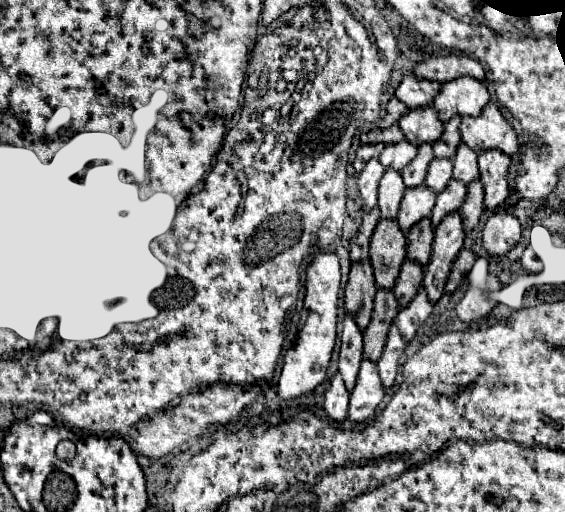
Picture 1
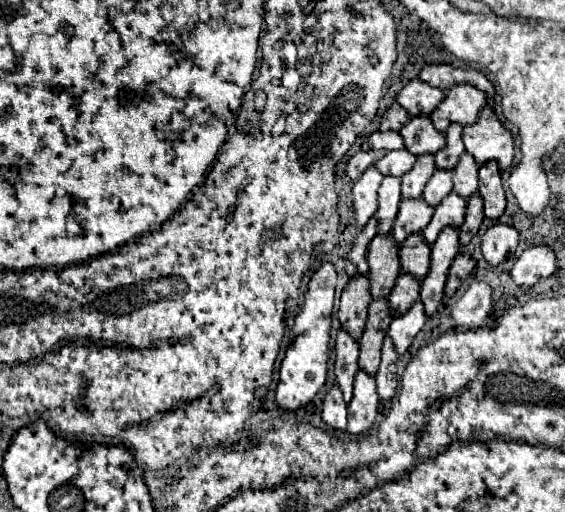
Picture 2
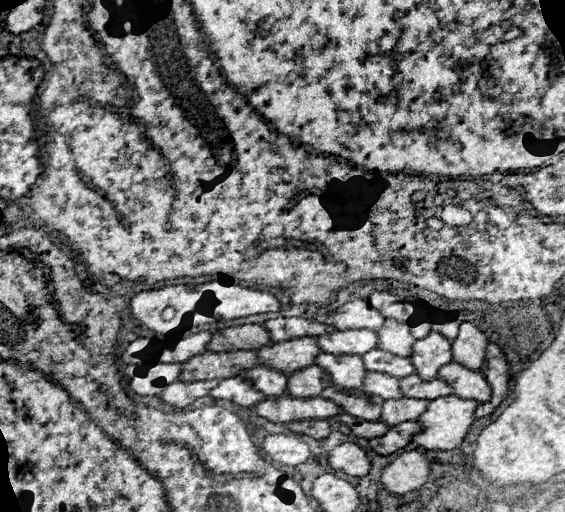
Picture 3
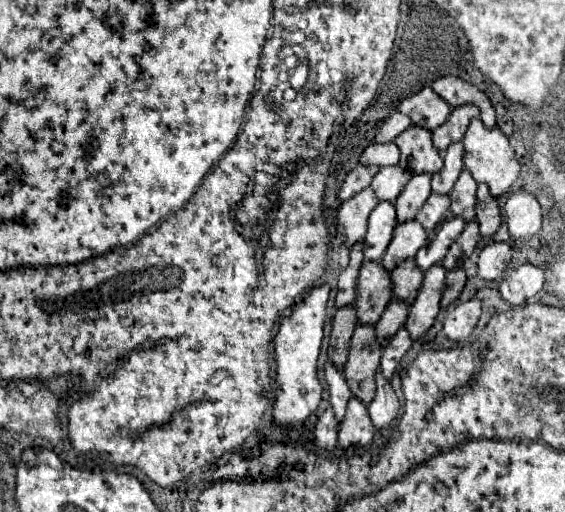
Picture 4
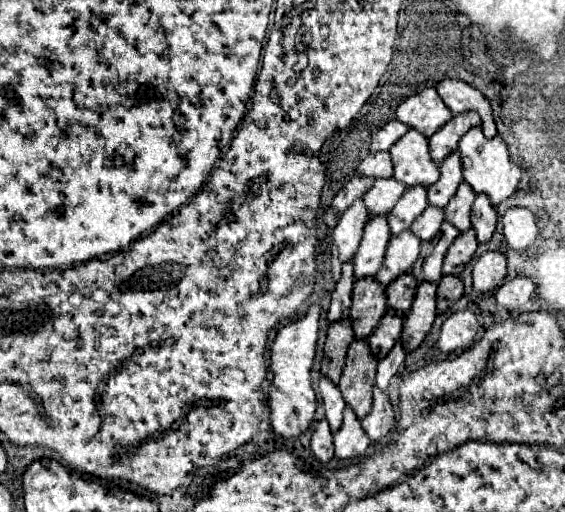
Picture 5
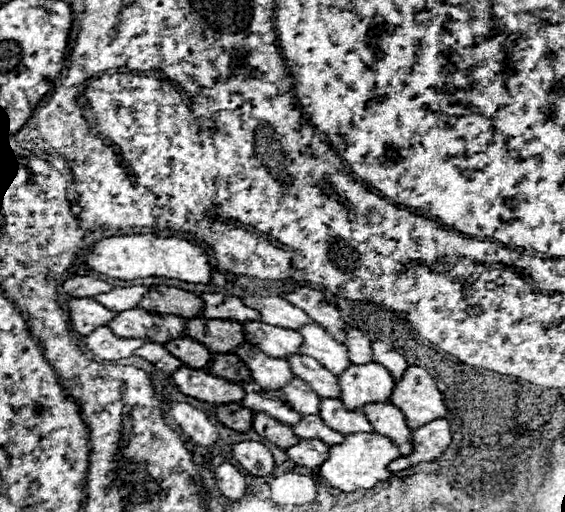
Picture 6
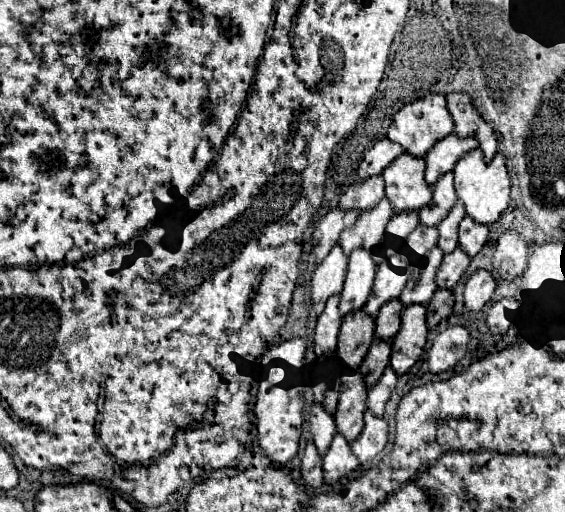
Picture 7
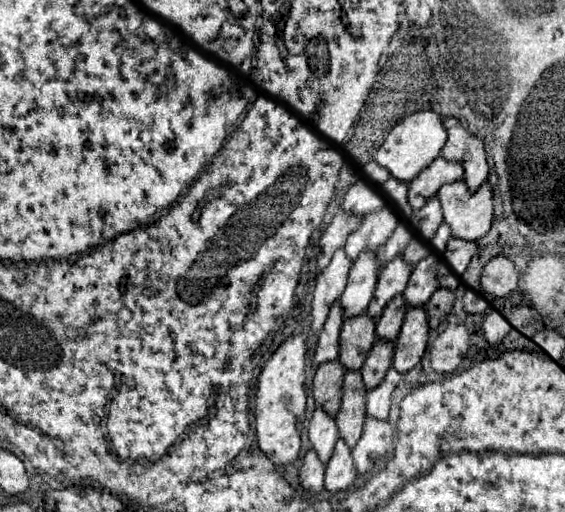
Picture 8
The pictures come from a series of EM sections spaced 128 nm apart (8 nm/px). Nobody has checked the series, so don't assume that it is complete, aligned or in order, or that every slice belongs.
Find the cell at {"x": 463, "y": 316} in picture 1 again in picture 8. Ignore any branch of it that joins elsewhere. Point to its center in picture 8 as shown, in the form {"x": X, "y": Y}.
{"x": 451, "y": 348}

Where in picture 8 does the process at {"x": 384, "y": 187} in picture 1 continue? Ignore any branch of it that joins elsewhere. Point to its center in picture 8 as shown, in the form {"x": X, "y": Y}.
{"x": 355, "y": 299}

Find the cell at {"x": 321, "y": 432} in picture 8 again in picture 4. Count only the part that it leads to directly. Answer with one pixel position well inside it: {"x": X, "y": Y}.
{"x": 339, "y": 392}

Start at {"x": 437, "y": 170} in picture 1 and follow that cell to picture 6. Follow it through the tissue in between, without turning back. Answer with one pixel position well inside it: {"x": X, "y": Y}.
{"x": 299, "y": 398}

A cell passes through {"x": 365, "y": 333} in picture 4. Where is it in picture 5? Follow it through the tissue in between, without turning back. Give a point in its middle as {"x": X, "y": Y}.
{"x": 360, "y": 372}

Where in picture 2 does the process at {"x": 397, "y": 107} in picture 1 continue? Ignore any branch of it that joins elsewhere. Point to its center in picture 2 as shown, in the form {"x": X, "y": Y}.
{"x": 395, "y": 119}

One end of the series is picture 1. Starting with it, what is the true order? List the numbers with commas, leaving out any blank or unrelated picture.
1, 2, 3, 4, 5, 6, 7, 8

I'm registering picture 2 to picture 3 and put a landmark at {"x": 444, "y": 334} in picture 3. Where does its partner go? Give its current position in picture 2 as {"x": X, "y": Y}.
{"x": 404, "y": 124}

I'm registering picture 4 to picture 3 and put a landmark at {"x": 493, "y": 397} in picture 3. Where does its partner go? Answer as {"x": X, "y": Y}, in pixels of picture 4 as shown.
{"x": 479, "y": 96}

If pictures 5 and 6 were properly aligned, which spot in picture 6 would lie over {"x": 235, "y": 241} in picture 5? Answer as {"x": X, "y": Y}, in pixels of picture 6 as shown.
{"x": 299, "y": 209}

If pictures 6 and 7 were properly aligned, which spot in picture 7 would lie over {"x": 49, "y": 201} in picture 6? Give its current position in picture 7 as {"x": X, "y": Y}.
{"x": 233, "y": 491}

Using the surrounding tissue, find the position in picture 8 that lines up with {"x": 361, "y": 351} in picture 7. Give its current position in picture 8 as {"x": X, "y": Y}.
{"x": 370, "y": 340}

